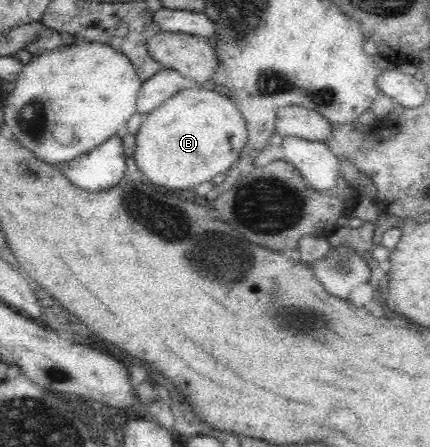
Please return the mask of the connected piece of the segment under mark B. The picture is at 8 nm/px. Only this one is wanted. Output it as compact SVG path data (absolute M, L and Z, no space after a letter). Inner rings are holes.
M188 86L143 116L135 133L132 157L144 180L169 189L185 189L226 174L243 151L245 141L247 128L231 98Z

